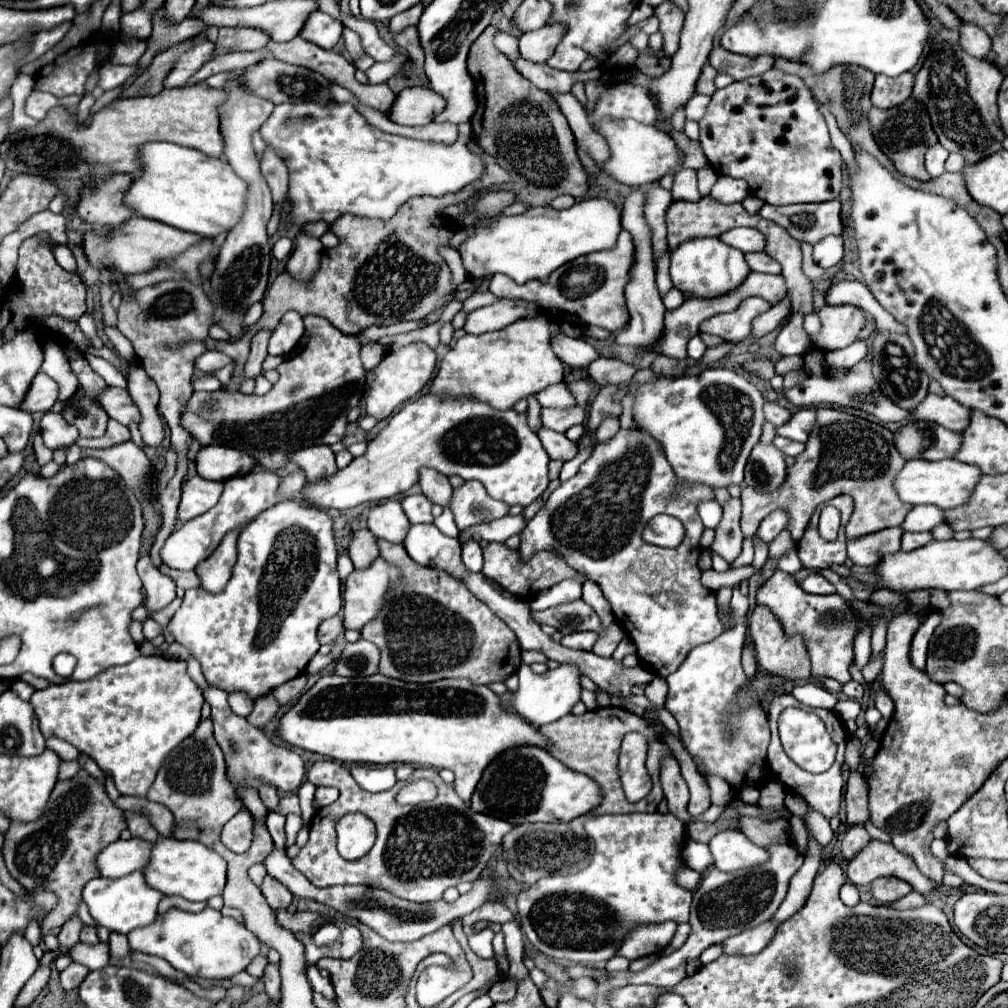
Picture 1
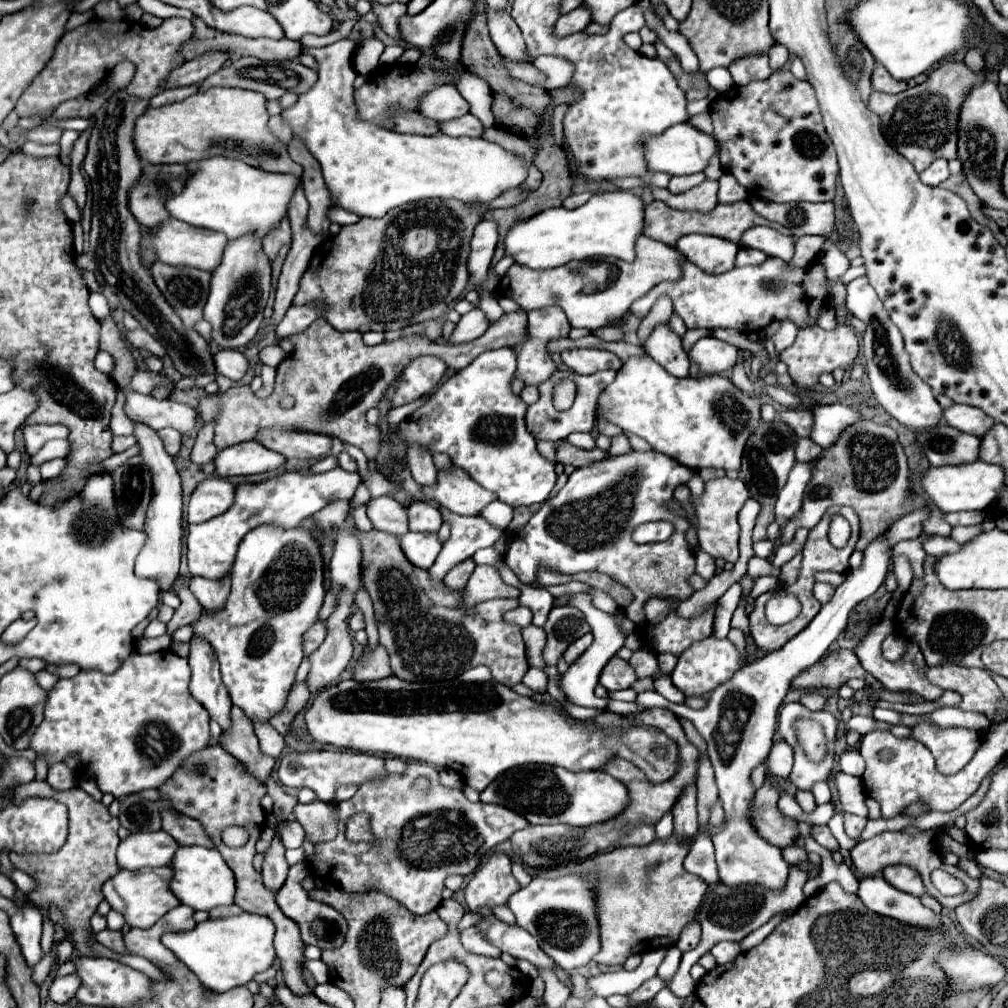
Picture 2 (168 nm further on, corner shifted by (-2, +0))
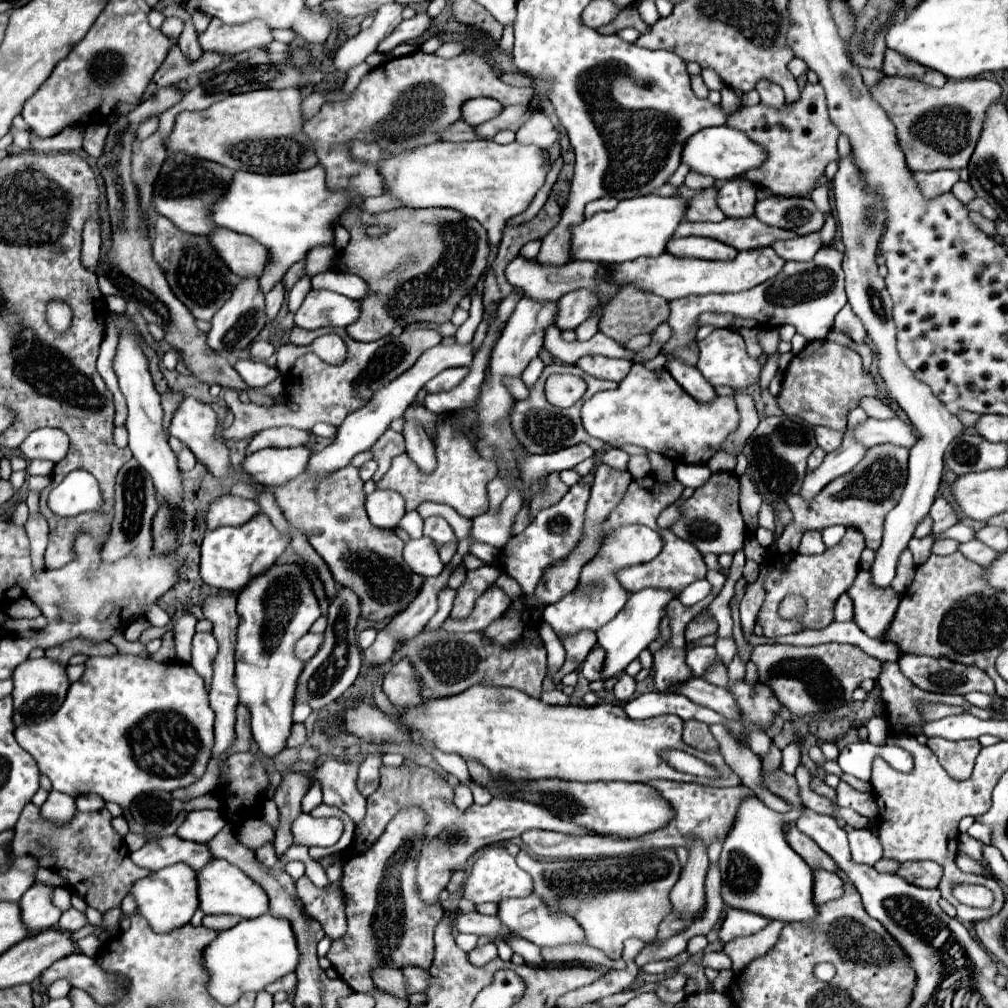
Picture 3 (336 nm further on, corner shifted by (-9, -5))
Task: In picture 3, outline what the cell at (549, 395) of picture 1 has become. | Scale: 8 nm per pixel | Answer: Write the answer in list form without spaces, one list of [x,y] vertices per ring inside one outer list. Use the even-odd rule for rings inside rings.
[[[506,379],[504,383],[506,383],[506,387],[510,389],[510,393],[512,393],[516,399],[526,399],[526,397],[528,397],[528,389],[524,387],[522,379]]]

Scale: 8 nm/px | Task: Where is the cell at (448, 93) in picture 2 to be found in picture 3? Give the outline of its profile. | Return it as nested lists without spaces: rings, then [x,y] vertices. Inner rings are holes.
[[[470,99],[462,105],[462,121],[476,127],[482,121],[496,117],[502,111],[502,105],[496,99]]]

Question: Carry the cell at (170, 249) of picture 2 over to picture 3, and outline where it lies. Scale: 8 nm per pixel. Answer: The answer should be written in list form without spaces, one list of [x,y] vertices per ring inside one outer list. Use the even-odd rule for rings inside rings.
[[[212,229],[206,239],[234,275],[244,277],[262,273],[266,263],[266,249],[260,243],[230,229]]]

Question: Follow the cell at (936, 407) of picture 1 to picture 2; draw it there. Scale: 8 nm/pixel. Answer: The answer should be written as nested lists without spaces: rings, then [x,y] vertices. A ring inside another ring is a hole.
[[[953,404],[951,408],[943,410],[943,418],[947,420],[947,424],[973,436],[983,436],[995,424],[995,420],[987,416],[983,410],[963,404]]]

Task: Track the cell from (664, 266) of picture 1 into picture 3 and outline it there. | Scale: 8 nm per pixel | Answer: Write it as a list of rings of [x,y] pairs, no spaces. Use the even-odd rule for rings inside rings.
[[[634,363],[632,371],[614,391],[600,391],[582,407],[584,429],[592,435],[620,447],[624,443],[656,451],[676,463],[704,465],[716,453],[724,451],[726,439],[738,429],[738,409],[732,397],[716,397],[710,403],[694,401],[666,369],[646,369]]]

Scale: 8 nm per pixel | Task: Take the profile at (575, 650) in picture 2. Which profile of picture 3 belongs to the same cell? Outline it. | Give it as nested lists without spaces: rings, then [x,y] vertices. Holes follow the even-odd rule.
[[[594,647],[590,653],[588,653],[588,657],[586,657],[586,661],[582,663],[582,667],[580,667],[580,671],[582,671],[582,675],[586,677],[586,679],[590,679],[590,681],[596,681],[596,679],[600,679],[600,669],[602,669],[602,663],[604,663],[604,649],[602,647]]]

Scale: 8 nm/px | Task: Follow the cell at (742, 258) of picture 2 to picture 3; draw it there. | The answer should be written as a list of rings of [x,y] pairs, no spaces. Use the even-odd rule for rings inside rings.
[[[770,247],[764,249],[752,249],[752,251],[740,251],[736,259],[732,261],[704,261],[704,259],[688,259],[688,257],[676,257],[672,253],[662,253],[658,257],[642,257],[630,263],[622,265],[608,265],[606,271],[600,271],[600,265],[590,263],[590,261],[570,261],[566,265],[546,265],[538,261],[528,261],[524,257],[512,259],[506,267],[506,279],[524,291],[524,297],[530,297],[538,303],[546,301],[558,301],[562,295],[574,291],[574,289],[590,289],[598,297],[598,305],[590,313],[590,317],[578,325],[576,335],[578,341],[590,339],[598,331],[598,321],[600,315],[610,303],[616,293],[626,287],[634,285],[636,289],[654,293],[658,297],[666,297],[666,301],[688,297],[688,295],[706,295],[706,293],[736,293],[750,289],[754,285],[764,283],[766,279],[778,275],[784,267],[784,259],[780,259]]]

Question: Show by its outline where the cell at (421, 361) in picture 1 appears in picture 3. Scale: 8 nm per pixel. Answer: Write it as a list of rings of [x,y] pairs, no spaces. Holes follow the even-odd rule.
[[[454,367],[454,369],[444,369],[442,373],[438,373],[434,379],[430,379],[424,389],[428,393],[440,393],[440,391],[448,391],[452,387],[456,387],[468,373],[468,367]]]

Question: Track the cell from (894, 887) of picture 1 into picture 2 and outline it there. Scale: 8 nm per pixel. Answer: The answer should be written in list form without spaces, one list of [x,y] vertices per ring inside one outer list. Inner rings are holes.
[[[893,864],[883,868],[883,876],[889,884],[893,884],[895,888],[903,890],[903,892],[911,892],[915,896],[923,896],[925,894],[925,886],[921,882],[921,876],[915,868],[907,866],[907,864]]]

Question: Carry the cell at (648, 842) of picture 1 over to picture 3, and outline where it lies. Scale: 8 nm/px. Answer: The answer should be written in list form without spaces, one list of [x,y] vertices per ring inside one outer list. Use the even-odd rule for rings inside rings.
[[[532,893],[526,899],[506,899],[500,901],[498,905],[498,917],[502,919],[502,923],[518,933],[520,937],[536,943],[538,947],[560,947],[560,945],[586,945],[586,935],[582,933],[582,927],[578,923],[574,923],[574,919],[566,913],[556,913],[552,911],[546,903],[540,901],[540,897],[536,893]]]

